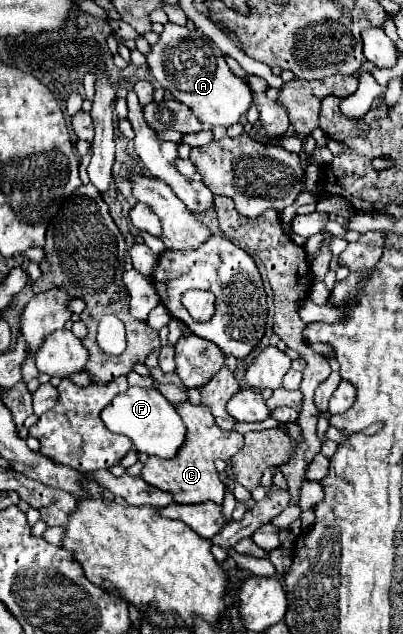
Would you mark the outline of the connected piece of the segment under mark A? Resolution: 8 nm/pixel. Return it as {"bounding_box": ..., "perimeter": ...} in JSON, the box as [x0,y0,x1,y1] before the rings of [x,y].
{"bounding_box":[147,23,251,127],"perimeter":[[[167,23],[159,43],[153,45],[151,53],[147,55],[147,65],[159,85],[167,89],[177,101],[185,103],[205,125],[229,127],[237,123],[251,105],[249,85],[231,73],[221,49],[207,37],[189,31],[187,27]]]}

